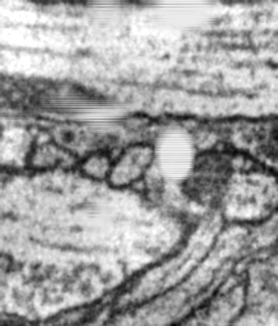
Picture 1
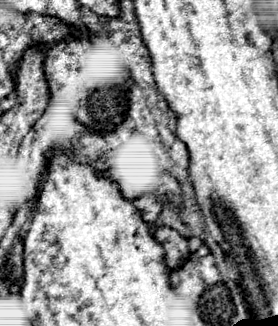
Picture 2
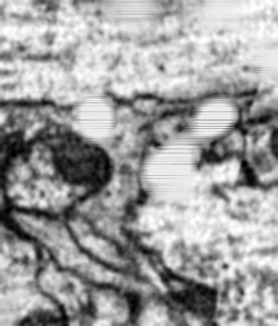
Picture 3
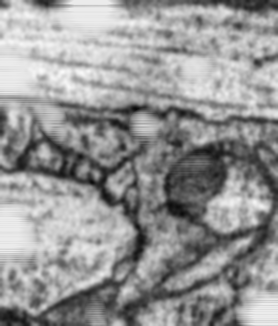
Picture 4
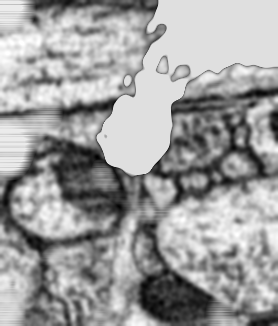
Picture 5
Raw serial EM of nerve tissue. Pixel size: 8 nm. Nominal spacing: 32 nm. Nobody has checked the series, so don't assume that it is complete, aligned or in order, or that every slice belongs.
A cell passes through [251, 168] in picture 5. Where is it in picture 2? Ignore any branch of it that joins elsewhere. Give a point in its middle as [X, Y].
[175, 251]

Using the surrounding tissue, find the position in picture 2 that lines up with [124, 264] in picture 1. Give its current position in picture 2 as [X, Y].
[47, 209]

